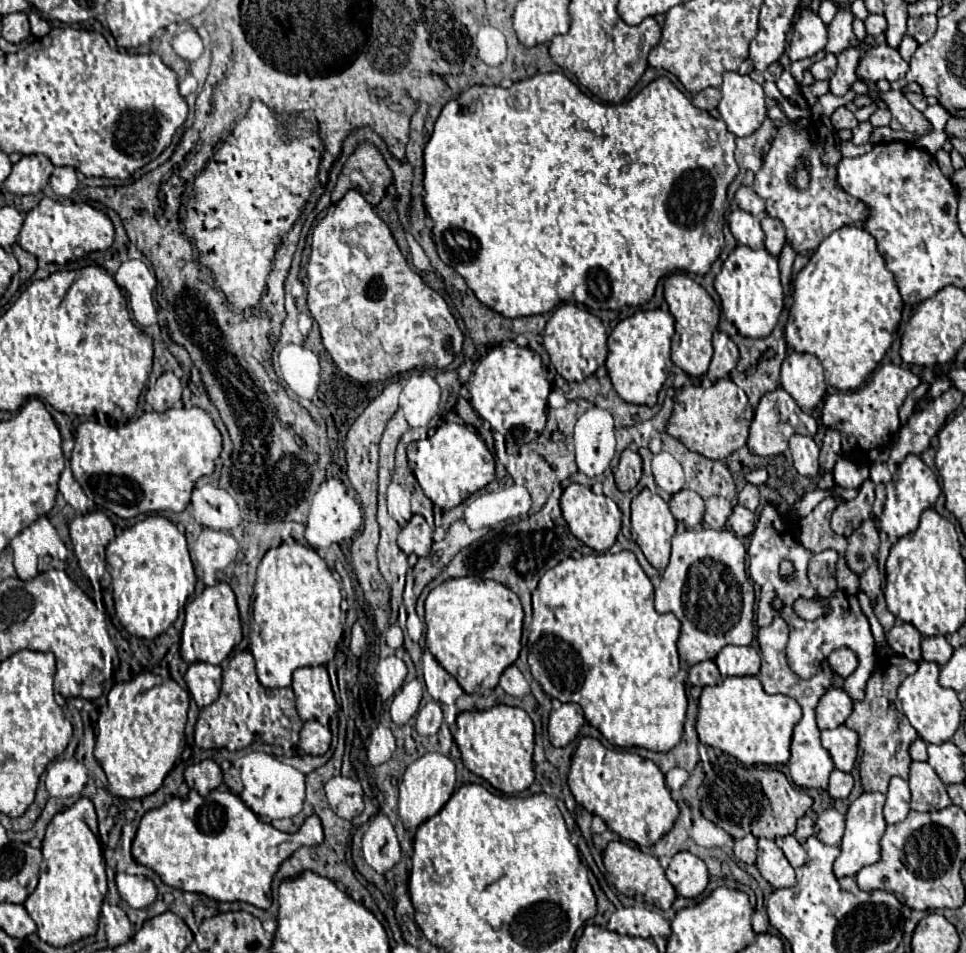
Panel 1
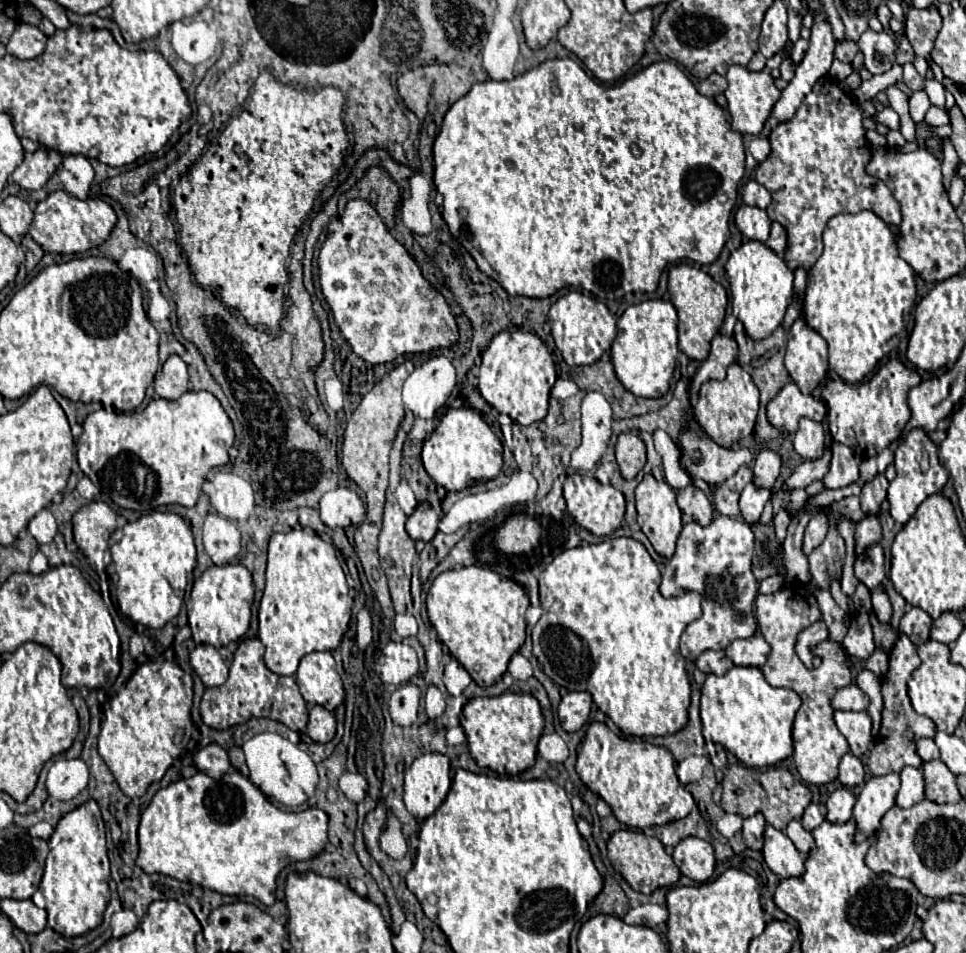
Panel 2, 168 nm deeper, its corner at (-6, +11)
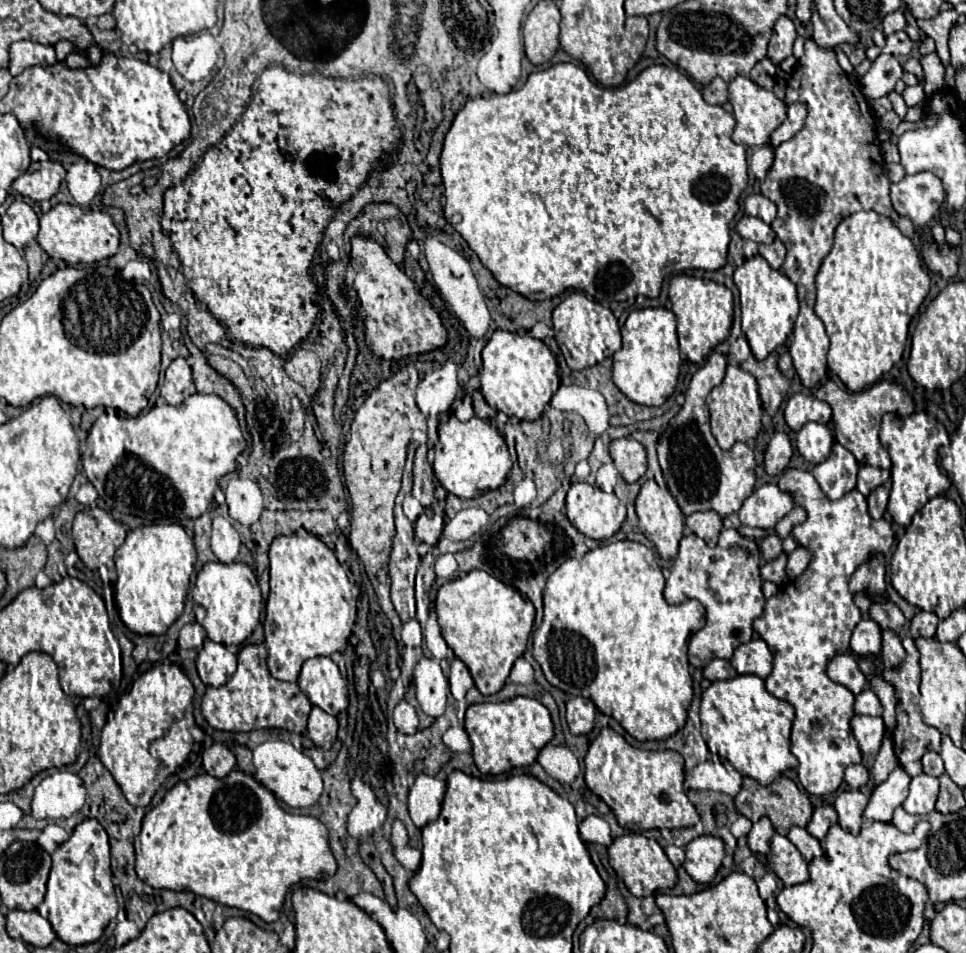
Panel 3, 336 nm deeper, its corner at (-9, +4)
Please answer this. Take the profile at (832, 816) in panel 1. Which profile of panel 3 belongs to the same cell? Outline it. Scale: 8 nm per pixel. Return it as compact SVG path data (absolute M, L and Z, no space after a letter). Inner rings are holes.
M860 790L840 792L834 802L834 808L838 812L838 824L848 832L858 834L862 828L862 814L866 804L868 804L868 796L862 794Z

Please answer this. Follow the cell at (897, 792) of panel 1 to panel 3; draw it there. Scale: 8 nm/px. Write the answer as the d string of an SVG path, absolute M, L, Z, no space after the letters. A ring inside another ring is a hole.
M918 774L912 778L910 782L910 794L904 800L904 810L908 814L928 814L934 810L936 804L936 796L938 796L938 778L928 776L928 774Z

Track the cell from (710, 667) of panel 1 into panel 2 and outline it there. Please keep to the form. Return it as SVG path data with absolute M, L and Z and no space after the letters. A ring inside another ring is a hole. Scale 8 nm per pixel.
M705 651L705 653L701 653L701 655L697 657L695 665L697 665L699 671L703 671L703 673L707 673L707 675L709 675L709 673L713 673L713 675L723 675L723 673L727 673L727 671L733 667L733 663L727 659L725 651Z

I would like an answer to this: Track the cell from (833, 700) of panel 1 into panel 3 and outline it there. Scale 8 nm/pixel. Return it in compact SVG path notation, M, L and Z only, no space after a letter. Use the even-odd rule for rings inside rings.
M862 690L856 696L854 712L856 714L868 714L868 716L880 716L882 714L882 704L880 704L878 696L872 690Z

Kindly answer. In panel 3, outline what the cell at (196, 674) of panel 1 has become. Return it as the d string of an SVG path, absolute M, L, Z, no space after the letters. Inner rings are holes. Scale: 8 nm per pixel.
M206 640L196 658L196 668L206 686L222 686L236 672L236 656L224 644Z

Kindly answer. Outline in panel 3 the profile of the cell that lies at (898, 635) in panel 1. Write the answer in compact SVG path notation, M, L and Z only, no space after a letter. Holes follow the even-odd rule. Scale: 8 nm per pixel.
M920 610L910 624L910 634L912 638L932 638L936 634L936 626L938 626L938 616L934 612L924 612Z

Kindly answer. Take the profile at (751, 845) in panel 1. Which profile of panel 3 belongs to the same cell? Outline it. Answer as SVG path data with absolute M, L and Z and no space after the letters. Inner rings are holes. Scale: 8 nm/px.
M766 816L760 818L752 826L752 830L748 834L748 846L750 846L750 850L754 854L768 854L770 852L770 840L772 840L772 836L774 836L772 822Z

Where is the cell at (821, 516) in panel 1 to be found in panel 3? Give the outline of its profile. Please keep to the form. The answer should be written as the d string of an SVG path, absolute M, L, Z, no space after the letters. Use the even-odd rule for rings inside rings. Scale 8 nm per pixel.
M796 548L790 556L788 556L788 564L786 564L786 576L788 580L794 580L796 576L800 576L804 572L804 568L810 564L812 554L806 548Z

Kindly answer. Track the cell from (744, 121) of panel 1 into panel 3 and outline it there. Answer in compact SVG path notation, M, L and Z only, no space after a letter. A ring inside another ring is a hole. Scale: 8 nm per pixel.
M738 76L730 82L730 104L734 106L736 128L732 140L742 146L764 146L770 140L770 134L786 120L786 106L784 102L770 90L760 88L746 76Z

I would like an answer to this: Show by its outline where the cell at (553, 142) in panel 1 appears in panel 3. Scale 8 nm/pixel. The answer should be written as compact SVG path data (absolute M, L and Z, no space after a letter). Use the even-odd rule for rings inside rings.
M554 64L542 72L534 72L528 76L526 84L520 88L520 90L512 90L508 94L490 94L488 98L472 98L466 102L466 106L456 114L448 134L446 134L446 140L444 140L444 148L442 148L442 154L440 154L440 166L442 166L442 182L444 182L444 196L446 196L446 204L444 204L444 216L446 220L452 224L452 228L468 242L468 246L478 254L480 262L494 274L494 278L506 286L506 288L512 288L514 292L526 296L528 300L546 300L546 298L554 298L558 294L562 294L564 290L580 290L580 292L586 292L590 294L592 298L596 298L598 302L602 304L608 304L608 302L624 302L636 294L642 294L642 296L648 296L648 298L658 298L660 294L660 286L662 286L662 280L664 276L668 274L678 274L682 270L718 270L724 266L726 262L726 252L728 252L728 242L730 242L730 222L734 220L736 212L738 212L738 198L742 194L742 190L748 186L748 174L746 174L746 148L742 144L736 144L732 142L732 130L734 130L734 116L728 114L722 106L710 106L704 102L700 90L680 72L676 70L674 66L650 66L646 70L642 70L636 80L624 84L624 86L616 86L616 88L604 88L596 82L592 82L586 74L584 68L576 66L576 64Z

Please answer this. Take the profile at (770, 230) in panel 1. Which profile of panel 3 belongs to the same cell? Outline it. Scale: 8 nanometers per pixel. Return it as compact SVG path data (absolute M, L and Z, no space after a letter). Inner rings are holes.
M776 238L772 244L760 244L758 250L760 250L760 256L764 256L764 260L766 260L772 268L776 268L776 270L782 268L784 256L786 256L786 248L784 248L784 244L782 244L778 238Z

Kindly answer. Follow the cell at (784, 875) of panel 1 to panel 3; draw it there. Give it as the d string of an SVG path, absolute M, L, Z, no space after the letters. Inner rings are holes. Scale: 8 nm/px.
M774 834L772 838L768 866L784 882L784 886L794 886L808 880L808 862L800 856L796 846L782 834Z

